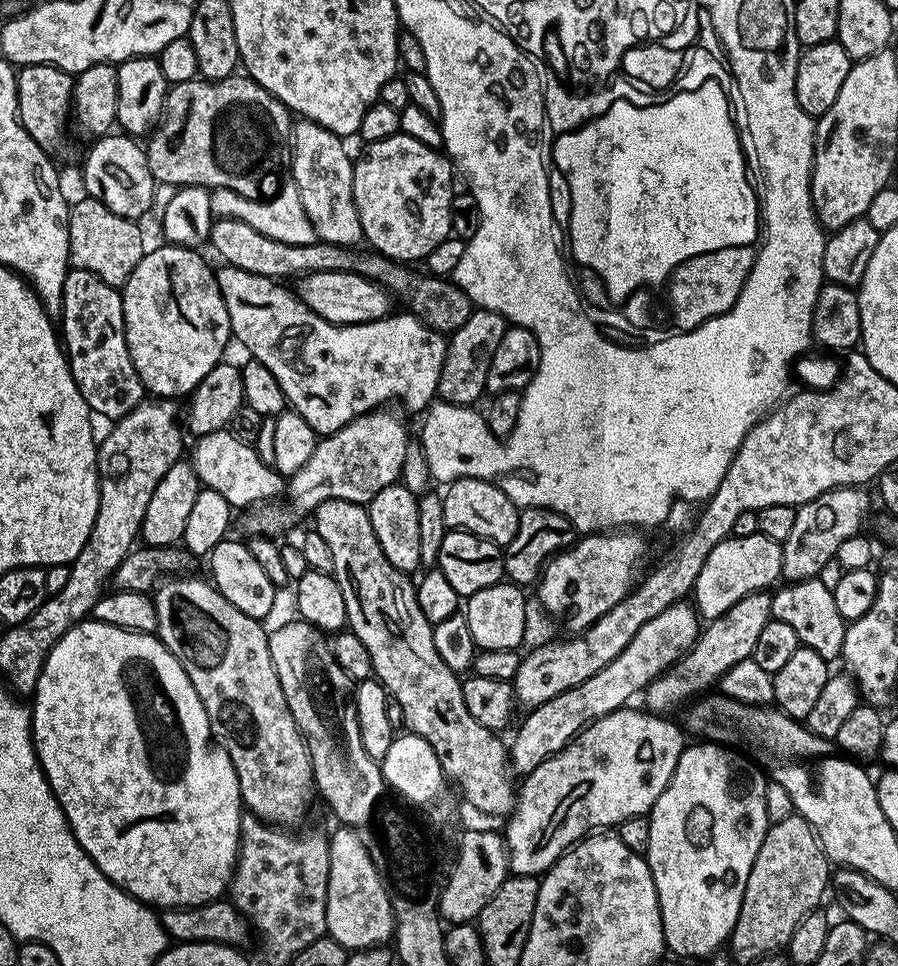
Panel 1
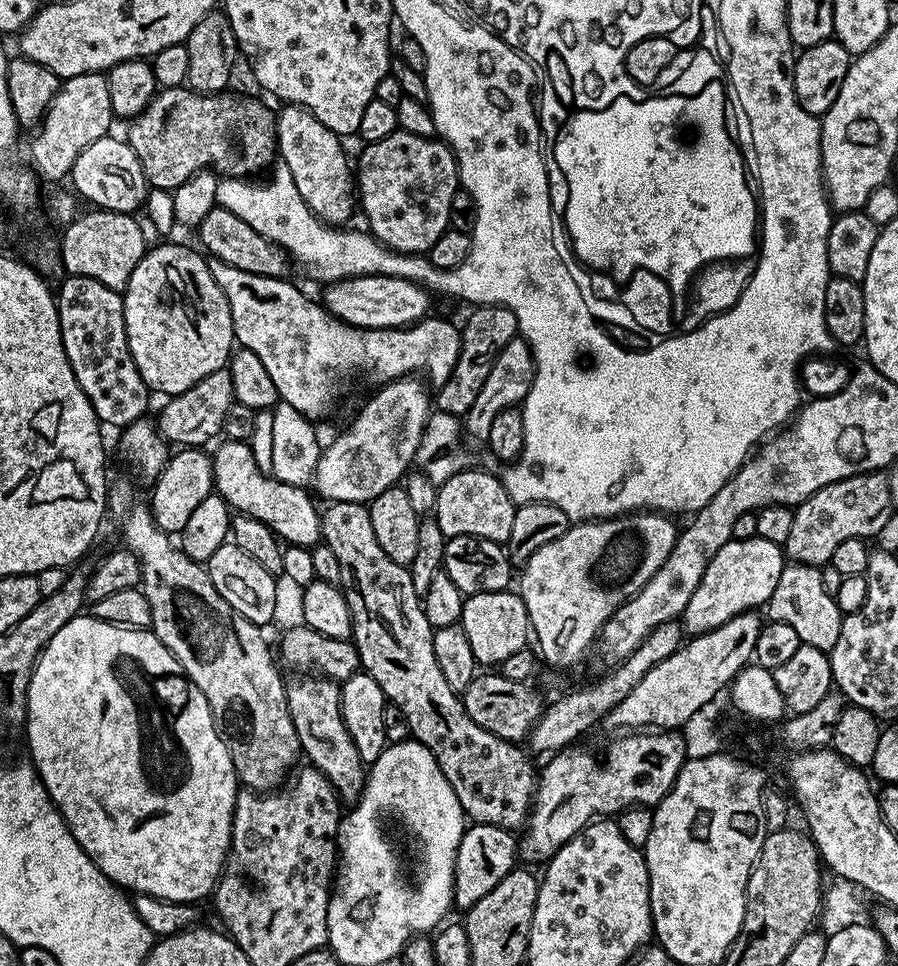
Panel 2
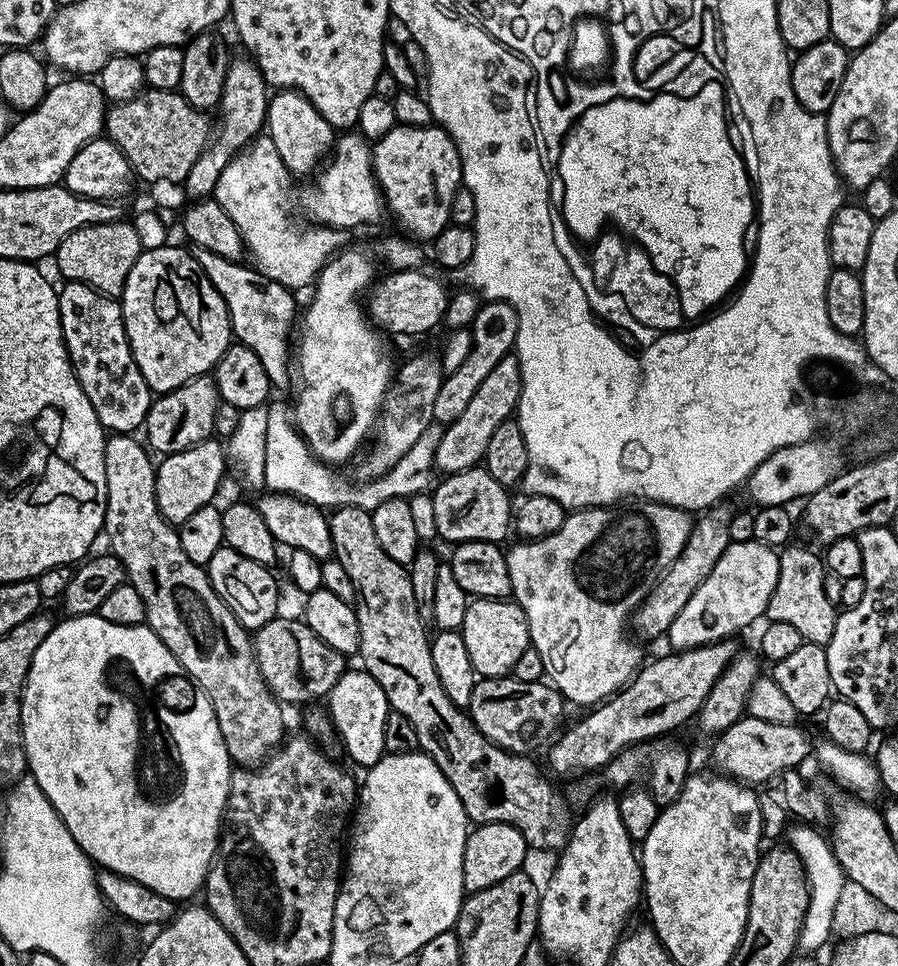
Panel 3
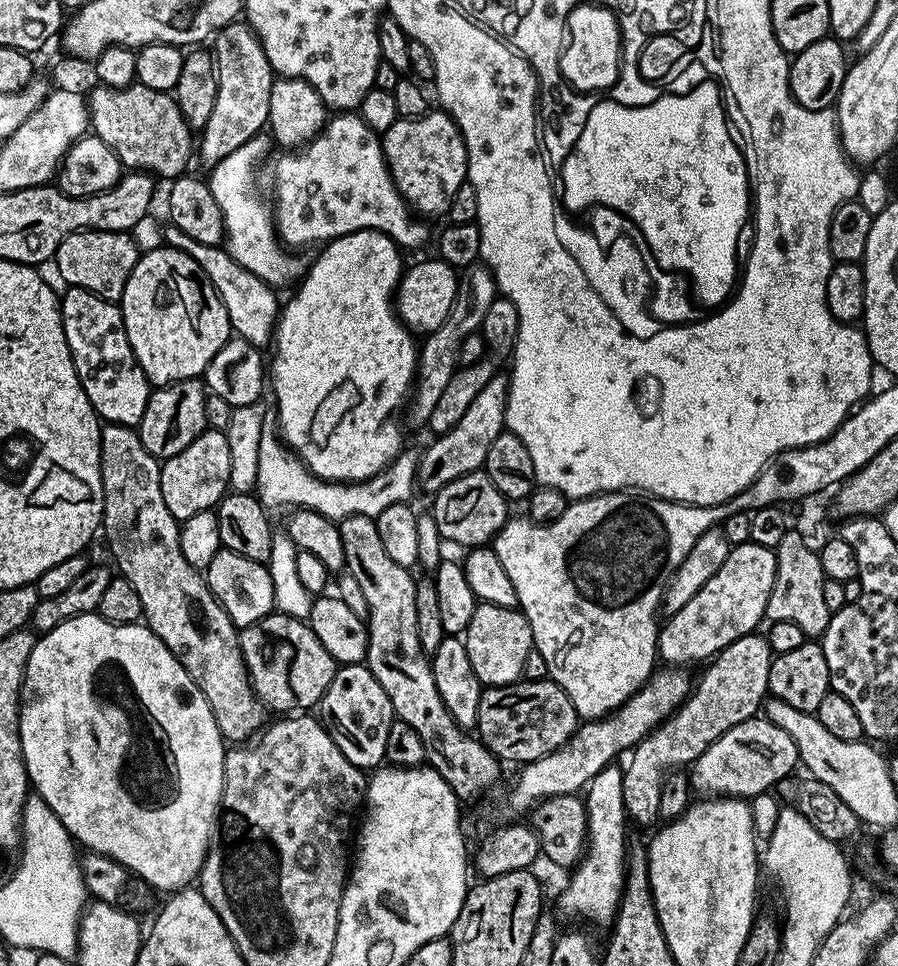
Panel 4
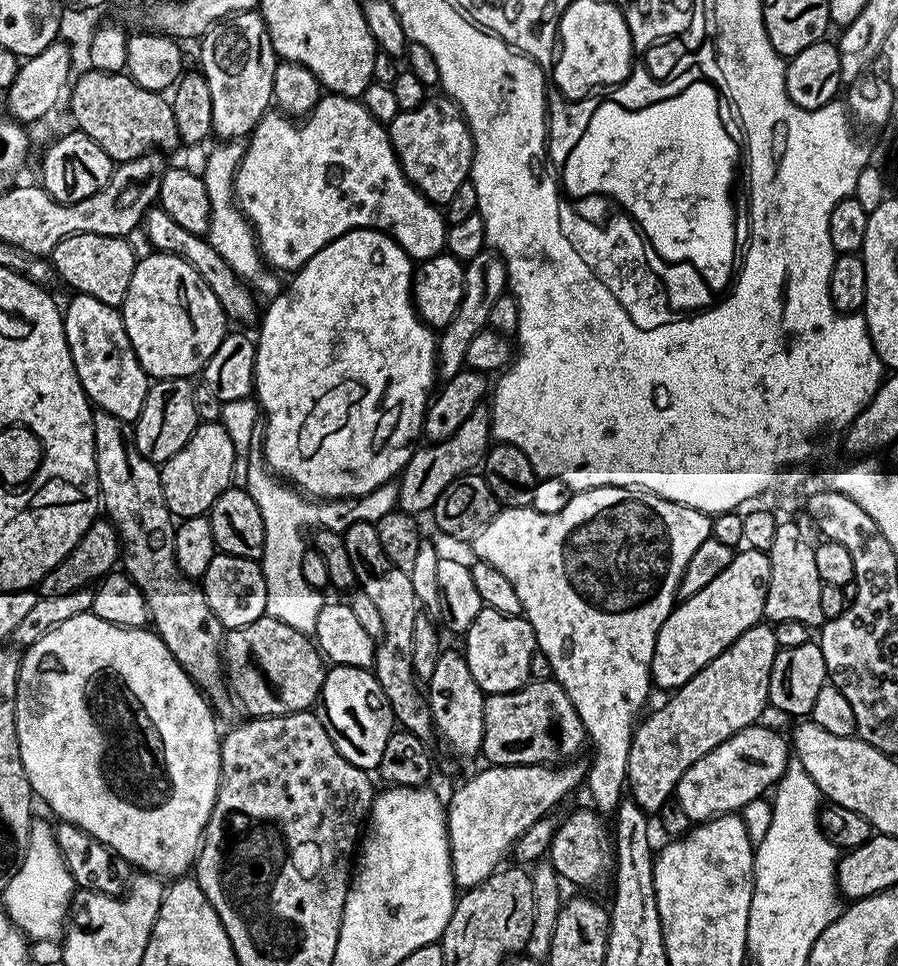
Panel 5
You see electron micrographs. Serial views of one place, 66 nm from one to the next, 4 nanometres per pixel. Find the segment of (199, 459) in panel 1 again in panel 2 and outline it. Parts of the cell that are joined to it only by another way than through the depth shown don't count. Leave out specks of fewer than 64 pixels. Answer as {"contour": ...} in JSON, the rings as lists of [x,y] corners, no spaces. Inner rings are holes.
{"contour":[[[225,439],[223,443],[217,443],[216,452],[211,453],[212,483],[218,495],[228,503],[229,509],[258,518],[258,522],[275,532],[285,545],[297,544],[313,549],[321,543],[322,512],[319,507],[316,509],[317,501],[310,495],[309,489],[299,484],[287,484],[273,475],[263,473],[255,462],[252,449],[245,441]]]}

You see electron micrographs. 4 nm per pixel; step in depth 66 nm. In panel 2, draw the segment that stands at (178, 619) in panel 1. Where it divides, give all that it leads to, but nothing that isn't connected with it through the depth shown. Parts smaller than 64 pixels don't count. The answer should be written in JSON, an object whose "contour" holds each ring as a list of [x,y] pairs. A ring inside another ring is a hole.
{"contour":[[[147,503],[132,504],[125,510],[122,544],[140,559],[142,590],[146,594],[146,602],[150,602],[152,615],[151,631],[171,650],[184,675],[198,686],[198,690],[202,690],[216,723],[216,732],[230,754],[237,781],[254,792],[273,791],[283,785],[289,773],[297,767],[296,759],[302,756],[300,739],[288,709],[288,688],[280,677],[281,669],[274,659],[273,649],[272,652],[268,649],[268,640],[260,633],[263,632],[261,625],[242,618],[242,614],[238,614],[230,602],[214,590],[207,567],[201,561],[191,560],[173,541],[171,544],[168,540],[171,540],[169,533],[156,525]]]}

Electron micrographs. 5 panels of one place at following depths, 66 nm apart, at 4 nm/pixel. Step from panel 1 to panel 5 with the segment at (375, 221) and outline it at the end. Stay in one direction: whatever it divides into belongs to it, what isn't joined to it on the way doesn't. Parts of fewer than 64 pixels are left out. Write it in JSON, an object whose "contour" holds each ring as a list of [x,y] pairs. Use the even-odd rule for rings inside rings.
{"contour":[[[439,95],[433,100],[425,98],[422,106],[414,110],[400,111],[387,130],[404,177],[433,204],[446,206],[458,186],[470,179],[474,149],[472,132],[460,114],[460,107],[447,95]]]}

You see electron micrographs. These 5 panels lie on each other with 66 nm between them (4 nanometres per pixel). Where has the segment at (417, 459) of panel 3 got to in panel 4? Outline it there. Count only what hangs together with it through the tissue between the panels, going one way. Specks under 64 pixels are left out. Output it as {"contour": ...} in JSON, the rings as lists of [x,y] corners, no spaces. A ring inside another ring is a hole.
{"contour":[[[268,410],[262,419],[262,434],[258,447],[258,472],[255,495],[269,510],[305,508],[337,522],[351,516],[370,516],[375,518],[386,510],[386,506],[409,503],[416,488],[416,467],[420,452],[401,451],[392,463],[387,464],[369,480],[355,482],[333,482],[315,476],[303,460],[284,443],[275,411]]]}

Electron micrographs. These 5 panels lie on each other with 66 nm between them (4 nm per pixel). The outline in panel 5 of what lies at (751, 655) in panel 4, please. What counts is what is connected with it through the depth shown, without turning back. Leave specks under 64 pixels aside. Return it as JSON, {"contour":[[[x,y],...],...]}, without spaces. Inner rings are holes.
{"contour":[[[761,622],[750,630],[743,632],[729,648],[722,650],[718,658],[714,658],[690,682],[681,688],[675,689],[672,696],[661,708],[649,711],[637,723],[630,742],[628,755],[627,791],[630,799],[637,804],[643,812],[658,814],[673,799],[678,782],[694,762],[706,758],[714,746],[722,746],[726,738],[738,734],[738,730],[751,728],[761,719],[764,711],[769,711],[768,691],[770,690],[770,670],[774,666],[774,658],[778,649],[774,638],[774,627],[771,623]]]}

